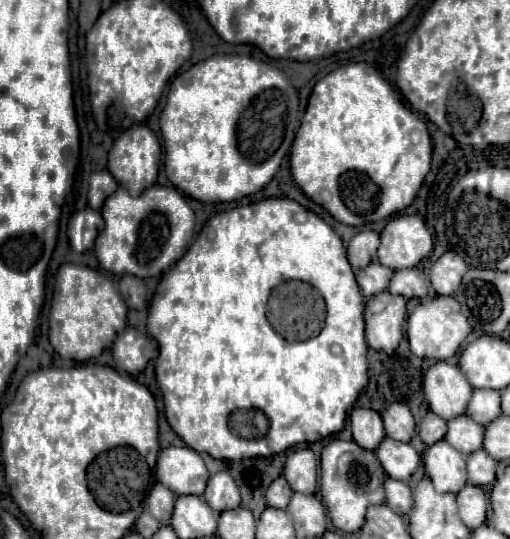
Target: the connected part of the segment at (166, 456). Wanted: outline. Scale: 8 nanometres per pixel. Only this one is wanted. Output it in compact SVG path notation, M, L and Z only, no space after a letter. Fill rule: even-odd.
M167 447L159 453L157 479L175 495L201 495L207 487L209 471L191 447Z

